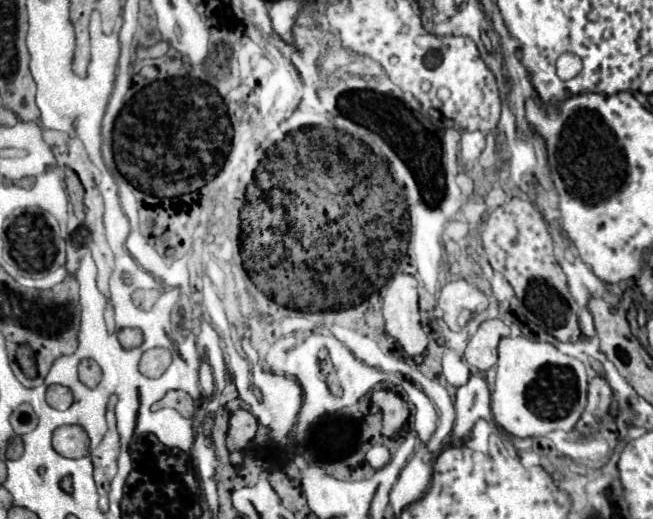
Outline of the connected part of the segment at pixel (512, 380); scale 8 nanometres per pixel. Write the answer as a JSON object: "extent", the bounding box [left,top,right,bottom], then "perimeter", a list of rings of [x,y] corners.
{"extent":[492,336,588,438],"perimeter":[[[524,336],[500,340],[492,416],[508,434],[528,438],[544,436],[552,430],[570,432],[586,406],[586,392],[588,374],[580,360],[562,354],[552,344],[532,342]]]}

